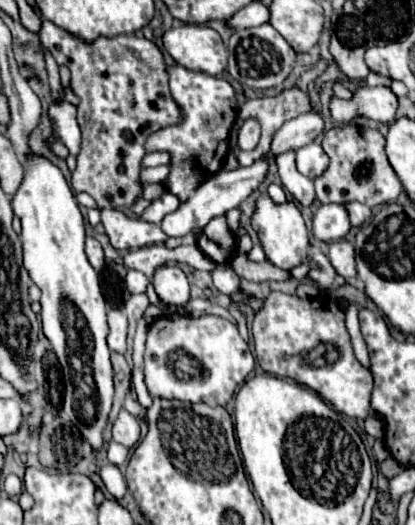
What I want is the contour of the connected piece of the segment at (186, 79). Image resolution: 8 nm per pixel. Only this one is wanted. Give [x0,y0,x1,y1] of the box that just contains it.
[146,66,236,202]

